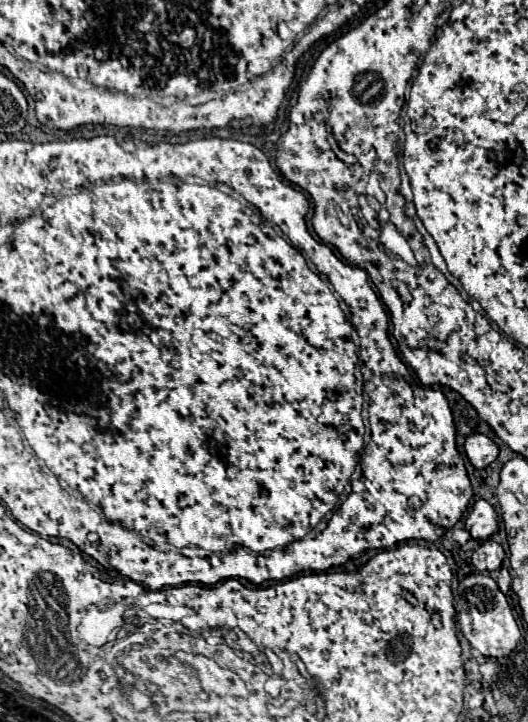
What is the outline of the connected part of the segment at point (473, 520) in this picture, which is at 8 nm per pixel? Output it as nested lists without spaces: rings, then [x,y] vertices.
[[[477,499],[465,525],[473,539],[485,541],[497,531],[497,513],[485,499]]]

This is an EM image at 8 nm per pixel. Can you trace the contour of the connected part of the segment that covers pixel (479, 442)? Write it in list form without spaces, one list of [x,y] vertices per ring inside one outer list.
[[[477,433],[477,435],[467,437],[467,441],[465,441],[465,453],[467,453],[467,459],[471,461],[473,467],[483,469],[483,467],[491,465],[497,459],[499,447],[489,437]]]

